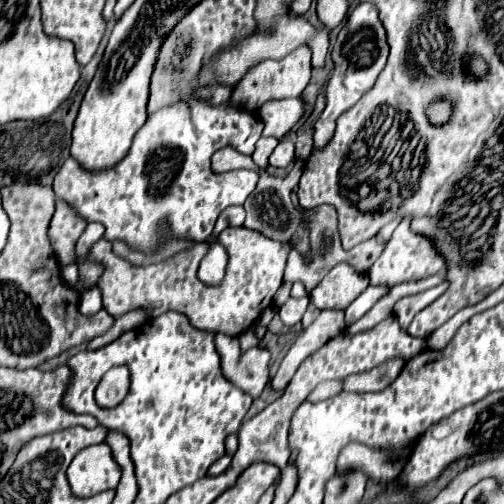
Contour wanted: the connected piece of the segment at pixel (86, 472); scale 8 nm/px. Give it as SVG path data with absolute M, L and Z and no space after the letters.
M105 442L83 448L67 468L67 478L75 496L93 496L115 488L119 476L121 468L113 460L111 448Z

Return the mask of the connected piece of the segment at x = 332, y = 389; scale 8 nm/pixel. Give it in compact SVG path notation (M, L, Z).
M333 380L333 382L323 382L319 384L311 394L309 394L309 402L321 402L325 398L331 398L333 394L339 394L341 392L341 382L339 380Z

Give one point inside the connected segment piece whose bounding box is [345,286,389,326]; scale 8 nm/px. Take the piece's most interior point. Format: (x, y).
(365, 300)

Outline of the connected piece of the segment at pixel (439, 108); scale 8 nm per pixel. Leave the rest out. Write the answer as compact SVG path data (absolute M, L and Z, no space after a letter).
M437 102L427 110L427 116L433 124L445 124L449 120L451 114L451 106L447 102Z

